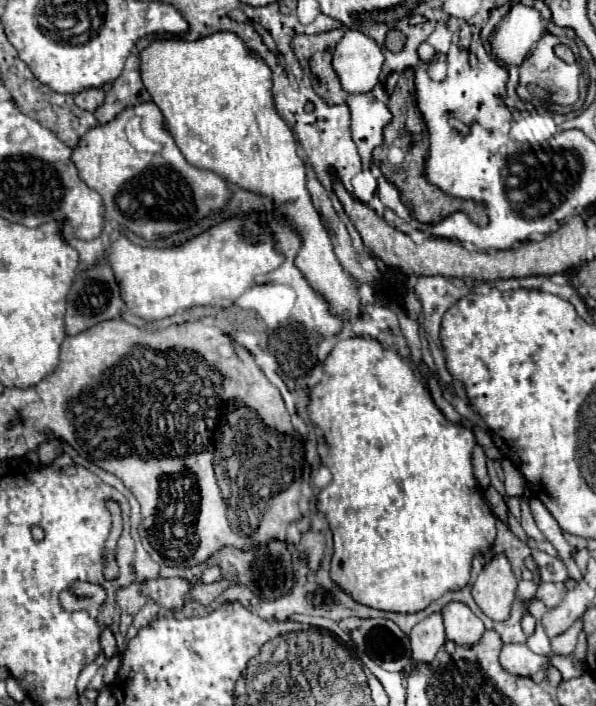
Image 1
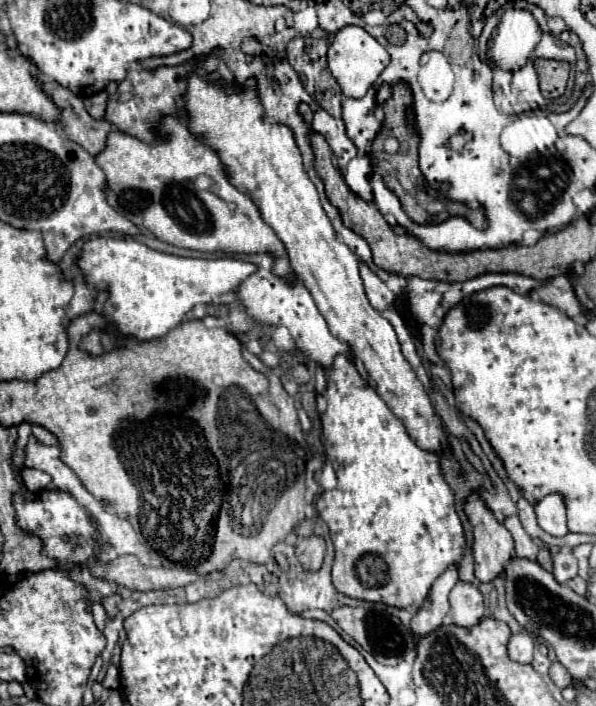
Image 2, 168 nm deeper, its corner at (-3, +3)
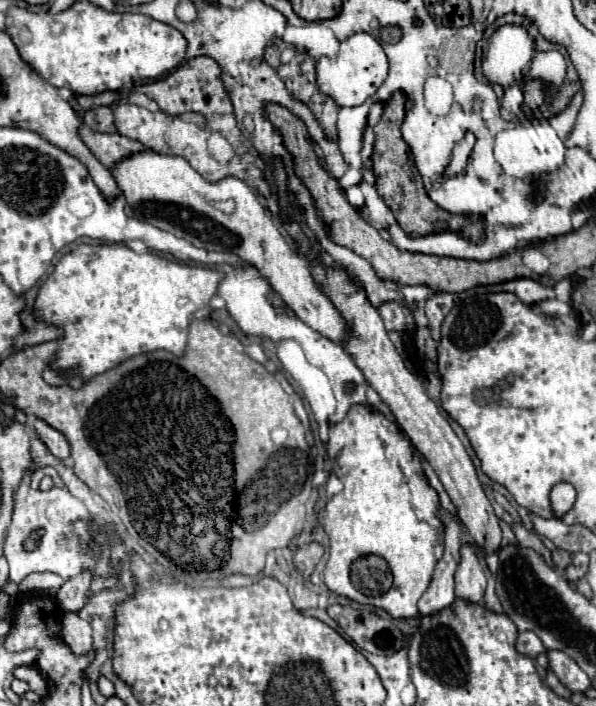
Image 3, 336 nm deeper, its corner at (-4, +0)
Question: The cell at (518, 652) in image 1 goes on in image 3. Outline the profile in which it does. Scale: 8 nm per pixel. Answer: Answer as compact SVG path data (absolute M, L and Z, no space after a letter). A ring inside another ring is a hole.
M526 630L526 632L520 632L520 634L518 634L516 650L518 650L520 654L530 656L530 658L536 658L538 654L546 652L546 648L544 648L544 644L540 642L540 638L538 638L534 632L530 632L530 630Z

